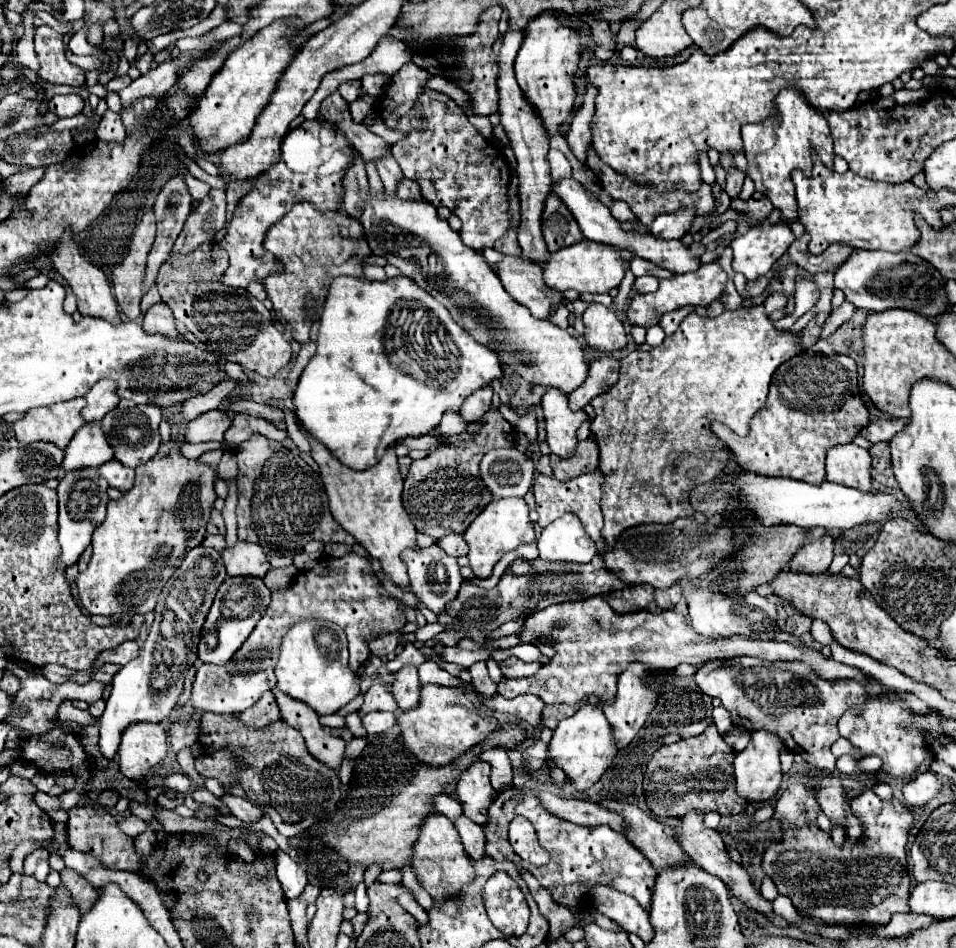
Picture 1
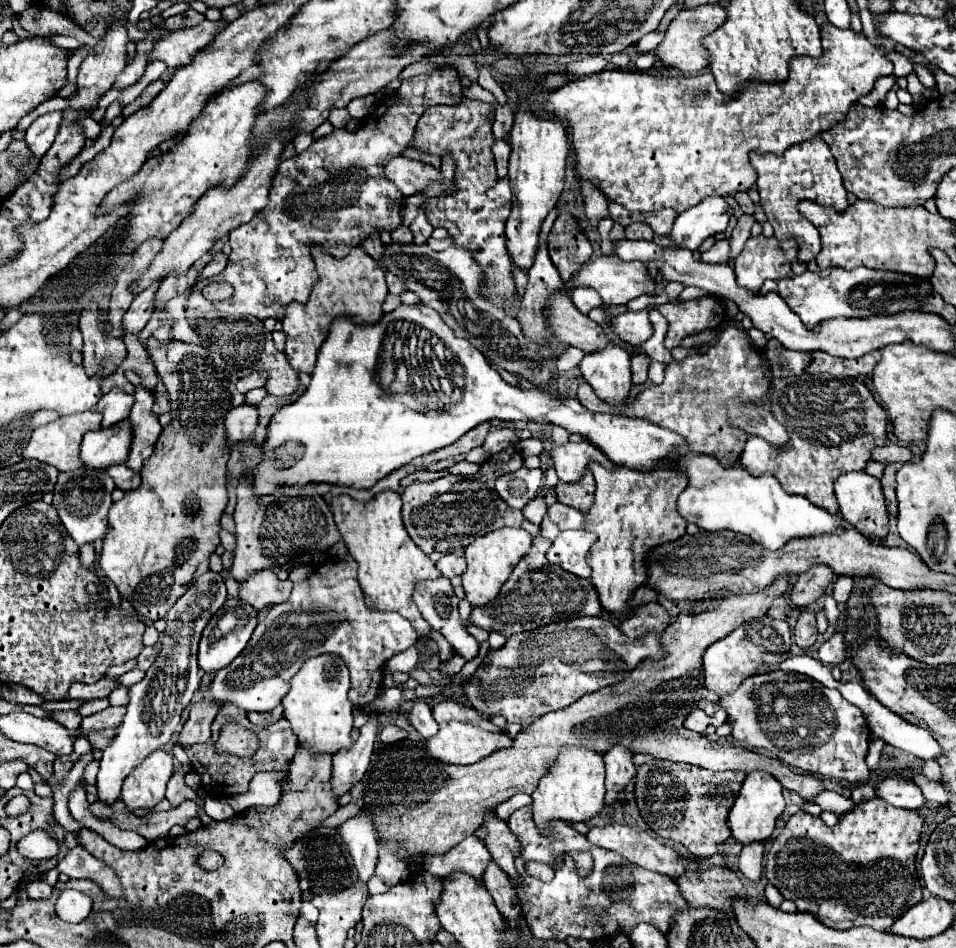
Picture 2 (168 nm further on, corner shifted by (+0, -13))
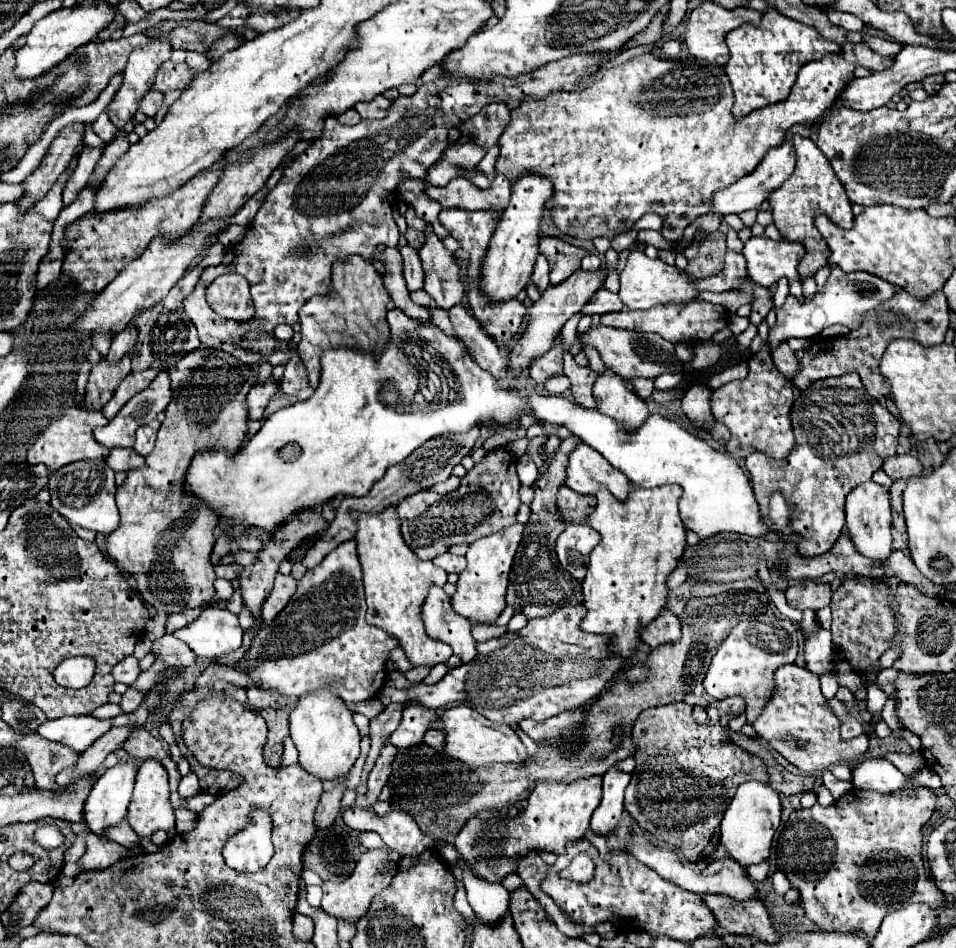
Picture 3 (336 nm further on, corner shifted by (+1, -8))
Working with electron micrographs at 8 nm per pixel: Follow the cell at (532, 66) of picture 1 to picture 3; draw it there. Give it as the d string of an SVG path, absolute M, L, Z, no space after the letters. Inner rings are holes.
M526 174L514 182L510 206L502 214L492 234L492 240L486 250L486 262L480 274L480 292L486 294L492 302L512 300L528 286L538 256L540 220L550 198L552 198L552 182L542 176Z

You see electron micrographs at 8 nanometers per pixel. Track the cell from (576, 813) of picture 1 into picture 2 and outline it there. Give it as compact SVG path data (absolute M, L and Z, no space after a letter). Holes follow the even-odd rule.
M609 823L609 825L603 825L603 827L589 827L589 831L587 831L587 841L589 841L591 845L617 851L619 855L623 855L623 857L629 859L631 863L635 863L635 865L639 865L639 867L645 867L645 869L649 869L649 871L667 875L667 877L677 877L677 875L683 875L683 873L685 873L685 867L677 861L677 853L675 853L669 845L663 845L661 841L657 841L655 837L651 837L647 831L643 831L643 829L635 827L635 825Z

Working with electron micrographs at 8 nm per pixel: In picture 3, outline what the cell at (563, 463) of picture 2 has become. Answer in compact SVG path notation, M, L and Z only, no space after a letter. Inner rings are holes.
M580 444L570 454L566 486L584 496L606 488L620 502L624 502L632 490L632 482L620 470L612 468L600 452L588 448L588 444Z

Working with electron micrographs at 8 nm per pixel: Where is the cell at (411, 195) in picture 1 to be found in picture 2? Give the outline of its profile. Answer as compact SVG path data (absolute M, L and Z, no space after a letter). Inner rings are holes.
M419 209L419 213L417 213L415 221L409 225L409 229L413 231L415 243L425 243L425 241L431 237L433 227L431 227L431 223L427 221L427 217L425 217L425 211L423 211L423 209Z

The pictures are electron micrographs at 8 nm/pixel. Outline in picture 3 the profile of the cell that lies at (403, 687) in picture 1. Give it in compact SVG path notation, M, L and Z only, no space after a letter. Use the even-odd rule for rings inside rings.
M430 730L430 732L426 732L424 742L426 742L430 748L442 752L442 748L444 748L444 734L438 732L438 730Z

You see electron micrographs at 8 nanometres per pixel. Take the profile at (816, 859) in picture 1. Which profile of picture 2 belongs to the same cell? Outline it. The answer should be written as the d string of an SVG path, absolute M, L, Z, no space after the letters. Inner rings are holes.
M883 799L865 801L853 807L839 823L829 829L821 817L813 817L805 811L797 811L783 831L773 839L767 853L765 877L779 889L785 899L797 905L797 911L811 913L817 921L831 929L851 929L857 925L869 925L879 931L887 931L909 907L921 901L921 883L915 871L915 855L919 849L923 817L909 809L899 809Z

